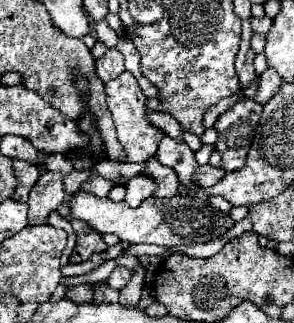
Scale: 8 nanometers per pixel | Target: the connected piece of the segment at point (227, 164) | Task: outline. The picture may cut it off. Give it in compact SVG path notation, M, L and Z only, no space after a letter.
M244 98L242 102L236 102L230 110L220 114L220 118L216 120L216 150L222 156L222 168L226 172L240 170L246 164L246 154L250 150L260 114L262 106L250 98Z

